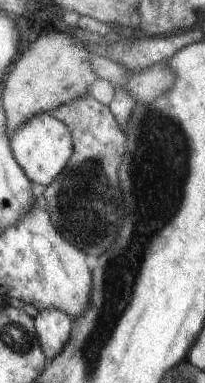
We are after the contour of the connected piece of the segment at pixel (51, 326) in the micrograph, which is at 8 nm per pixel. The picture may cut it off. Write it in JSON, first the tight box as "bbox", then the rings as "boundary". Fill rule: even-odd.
{"bbox":[32,310,73,364],"boundary":[[[43,310],[32,318],[32,324],[48,364],[65,347],[73,318],[59,310]]]}

